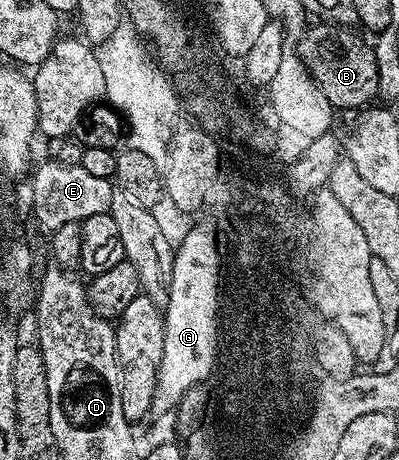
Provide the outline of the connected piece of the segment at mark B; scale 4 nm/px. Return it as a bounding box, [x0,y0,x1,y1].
[297,23,379,109]

